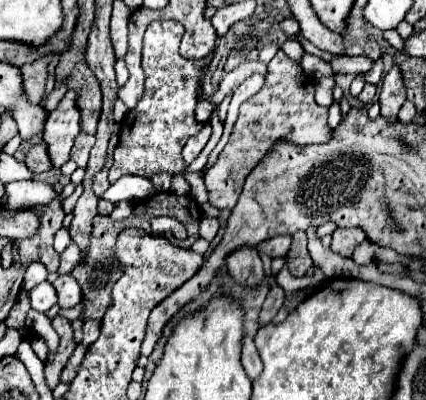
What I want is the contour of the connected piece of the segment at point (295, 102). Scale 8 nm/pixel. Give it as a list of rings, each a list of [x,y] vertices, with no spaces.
[[[279,51],[267,65],[265,85],[257,95],[241,103],[239,117],[235,121],[229,143],[221,151],[217,163],[205,173],[205,185],[209,191],[211,205],[219,209],[233,209],[245,177],[257,167],[275,143],[287,141],[293,145],[315,145],[329,141],[333,129],[327,125],[327,107],[319,107],[313,99],[315,85],[313,79],[305,75],[301,65],[291,61],[283,51]]]

